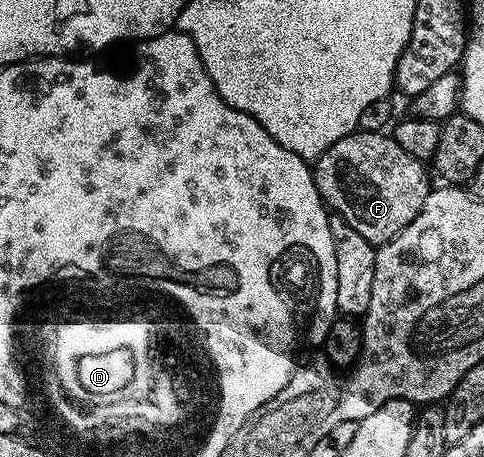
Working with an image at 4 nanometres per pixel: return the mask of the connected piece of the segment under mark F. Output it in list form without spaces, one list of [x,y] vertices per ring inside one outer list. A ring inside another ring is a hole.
[[[358,129],[337,140],[333,148],[313,162],[317,192],[324,203],[376,248],[393,240],[421,212],[421,204],[425,204],[433,189],[426,169],[420,159],[409,156],[397,144],[395,137],[378,130]]]

